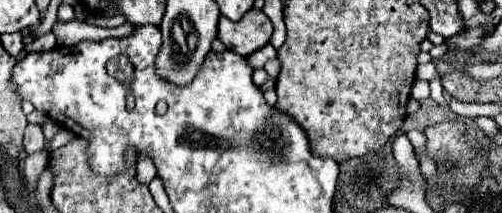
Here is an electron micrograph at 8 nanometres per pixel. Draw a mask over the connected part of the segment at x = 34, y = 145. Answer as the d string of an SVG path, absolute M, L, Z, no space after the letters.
M28 124L26 126L26 134L24 134L24 150L26 150L26 154L32 154L32 152L42 150L44 140L46 138L44 138L42 128L38 124Z

